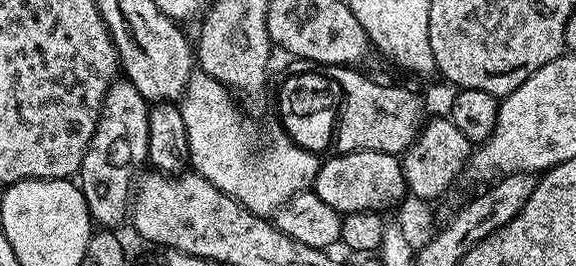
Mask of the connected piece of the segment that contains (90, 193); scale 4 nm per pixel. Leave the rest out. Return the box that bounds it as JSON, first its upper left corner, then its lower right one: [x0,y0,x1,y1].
[79,81,149,229]

